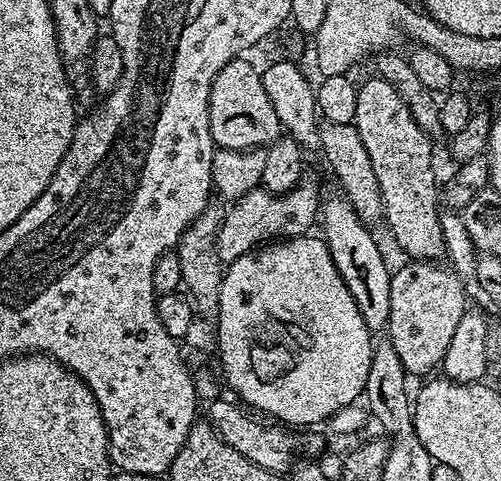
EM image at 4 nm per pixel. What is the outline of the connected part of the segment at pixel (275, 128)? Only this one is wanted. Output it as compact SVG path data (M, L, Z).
M243 57L234 59L218 76L210 92L210 132L212 141L221 150L264 148L281 137L282 127L270 96L262 88L261 71L255 70Z

